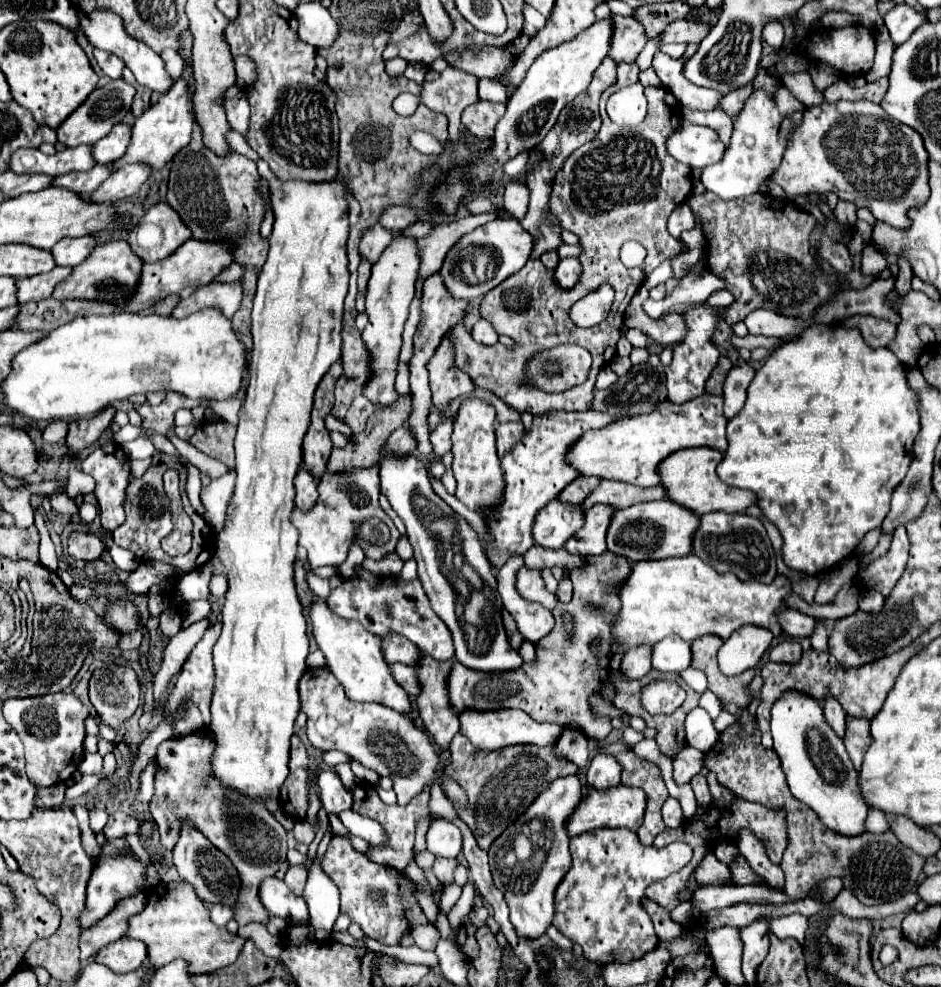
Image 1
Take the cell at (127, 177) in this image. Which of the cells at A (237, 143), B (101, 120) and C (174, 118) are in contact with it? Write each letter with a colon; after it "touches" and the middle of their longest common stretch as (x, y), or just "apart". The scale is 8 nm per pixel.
A: apart
B: apart
C: touches (133, 163)

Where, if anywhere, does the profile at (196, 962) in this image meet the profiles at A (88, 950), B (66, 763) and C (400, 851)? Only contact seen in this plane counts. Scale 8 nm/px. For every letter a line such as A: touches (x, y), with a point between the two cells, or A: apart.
A: touches (135, 913)
B: apart
C: apart

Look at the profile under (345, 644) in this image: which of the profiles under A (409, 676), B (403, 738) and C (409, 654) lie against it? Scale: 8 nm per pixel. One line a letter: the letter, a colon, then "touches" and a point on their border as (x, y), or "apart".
A: touches (397, 681)
B: touches (361, 701)
C: touches (382, 652)

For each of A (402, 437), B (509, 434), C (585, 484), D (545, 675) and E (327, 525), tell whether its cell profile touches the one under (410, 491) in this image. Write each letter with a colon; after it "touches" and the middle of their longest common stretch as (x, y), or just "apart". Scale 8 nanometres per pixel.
A: touches (399, 453)
B: apart
C: apart
D: touches (485, 671)
E: touches (379, 479)

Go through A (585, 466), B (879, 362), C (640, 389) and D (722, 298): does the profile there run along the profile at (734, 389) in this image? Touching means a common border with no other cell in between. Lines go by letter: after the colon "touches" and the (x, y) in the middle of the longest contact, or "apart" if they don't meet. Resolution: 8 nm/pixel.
A: touches (722, 409)
B: touches (746, 397)
C: apart
D: apart

